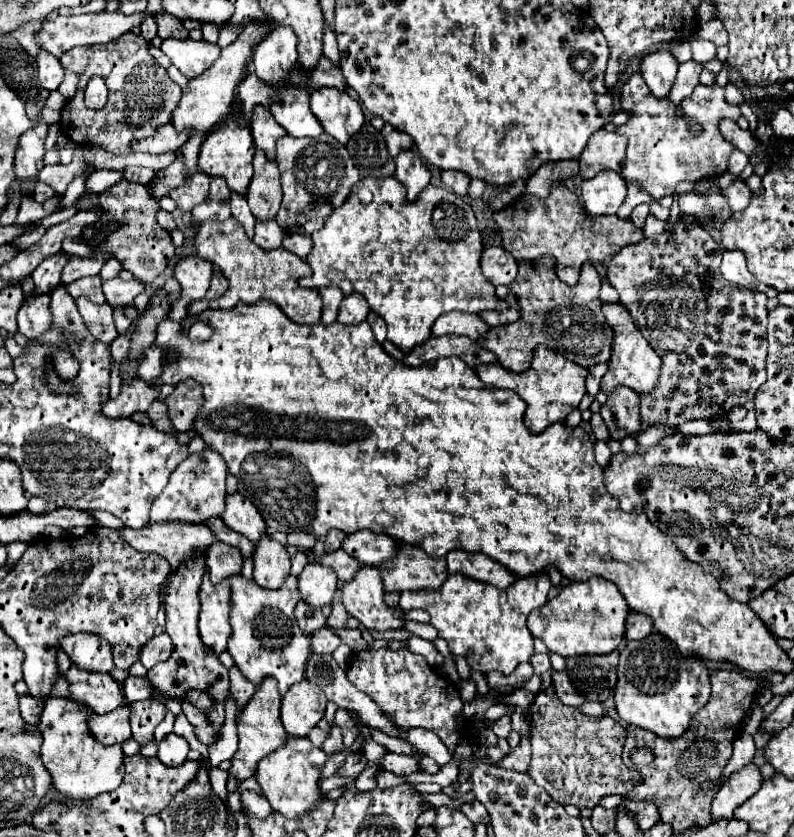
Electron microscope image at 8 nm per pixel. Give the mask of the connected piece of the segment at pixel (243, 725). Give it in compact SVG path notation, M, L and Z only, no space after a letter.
M265 678L263 686L259 686L259 690L255 692L255 696L247 704L247 708L243 708L243 714L237 718L239 750L235 752L233 764L229 768L229 782L227 782L227 790L229 792L237 792L239 784L243 780L255 776L257 764L261 762L261 758L265 758L267 754L275 752L277 748L281 748L287 742L287 732L285 732L285 728L281 724L279 708L281 708L281 694L279 694L279 690L275 686L275 680L273 678Z

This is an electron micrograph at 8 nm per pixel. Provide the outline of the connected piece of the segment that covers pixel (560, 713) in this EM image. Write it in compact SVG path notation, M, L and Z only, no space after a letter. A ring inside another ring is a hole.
M549 686L541 690L531 708L529 708L529 734L531 734L531 766L529 776L537 786L541 786L551 798L563 806L575 804L577 808L593 808L601 804L601 798L605 796L621 796L627 798L627 794L643 782L639 770L629 770L623 760L623 744L625 744L625 728L615 722L609 716L593 718L579 712L579 720L575 714L577 708L565 706L557 694L555 688ZM579 764L579 778L573 778L575 768Z

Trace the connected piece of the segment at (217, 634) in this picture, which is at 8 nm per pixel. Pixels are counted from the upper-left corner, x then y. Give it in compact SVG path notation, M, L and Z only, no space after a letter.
M205 572L199 592L201 592L199 636L205 646L209 646L215 654L221 654L227 650L227 640L231 636L231 624L229 624L231 586L229 582L213 586Z

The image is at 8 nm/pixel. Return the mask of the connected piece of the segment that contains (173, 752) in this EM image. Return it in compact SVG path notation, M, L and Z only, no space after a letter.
M177 734L165 736L157 748L157 756L165 766L181 766L187 760L187 752L189 752L187 740Z

